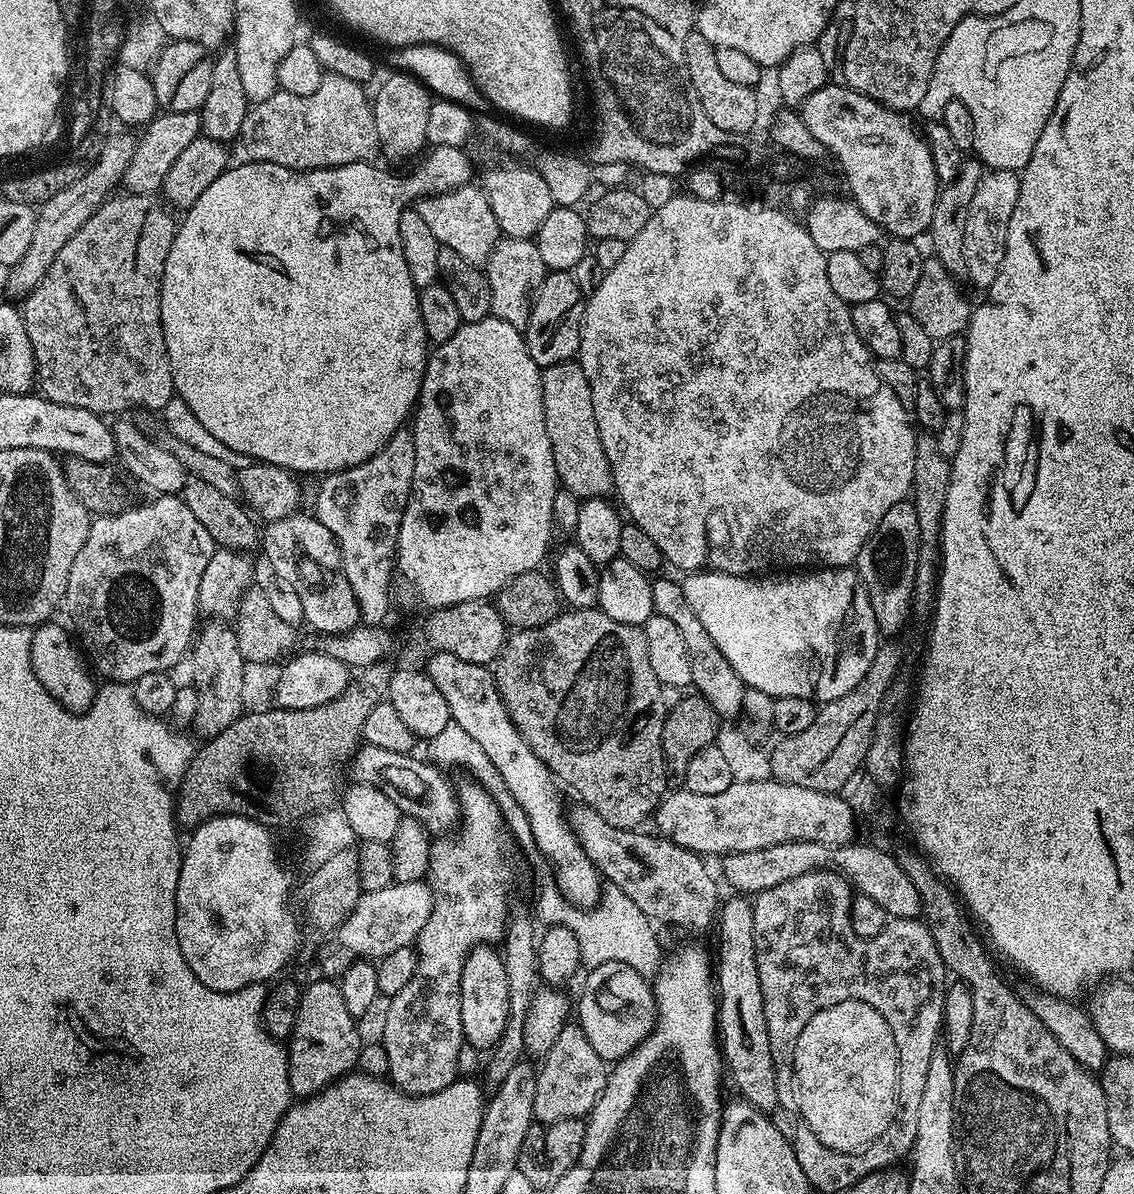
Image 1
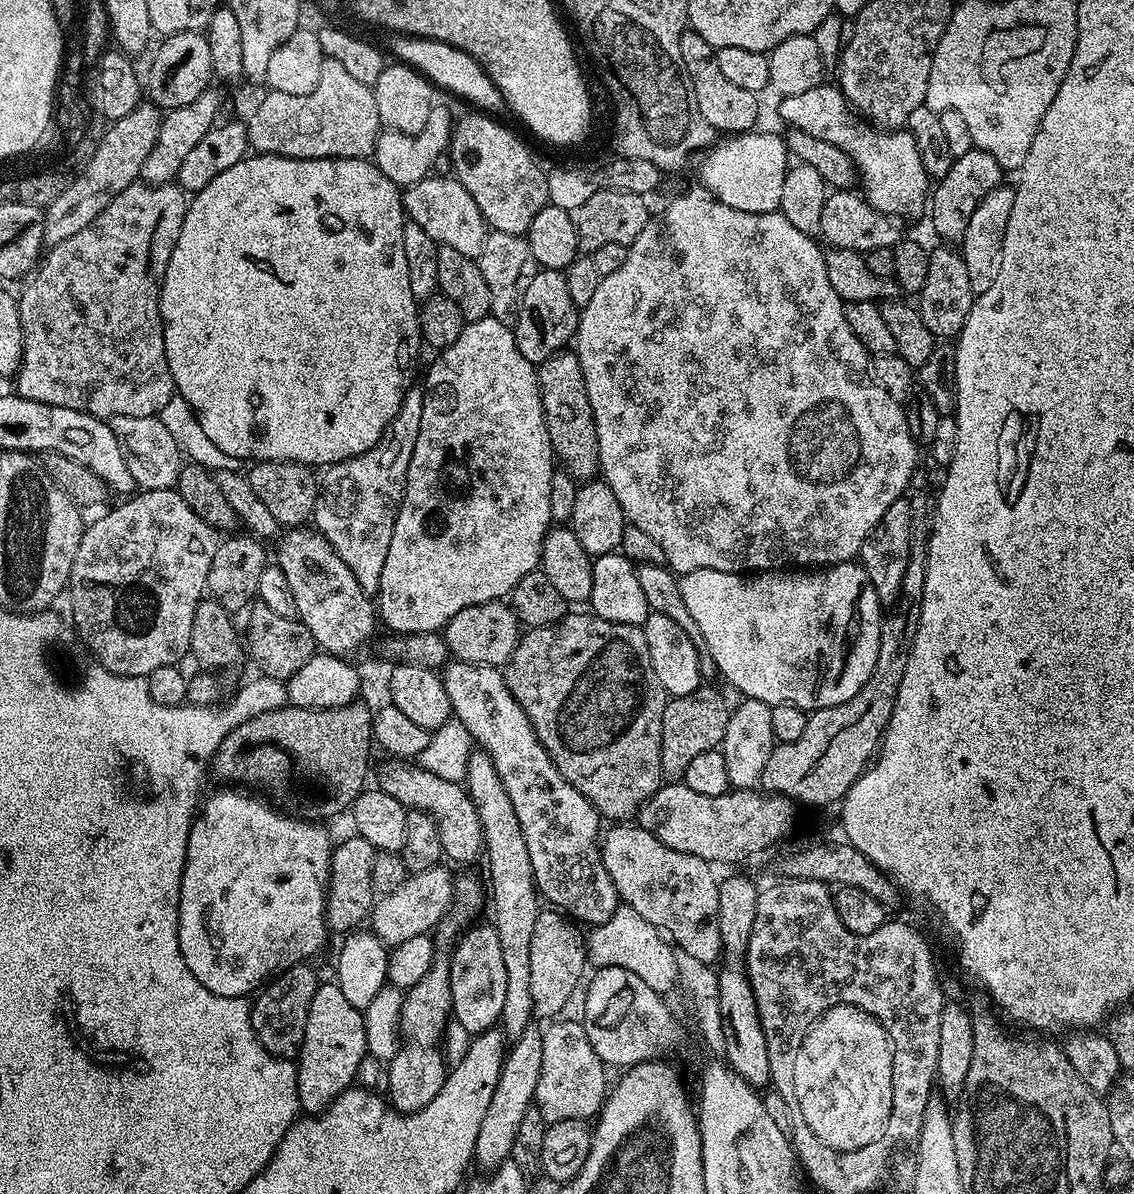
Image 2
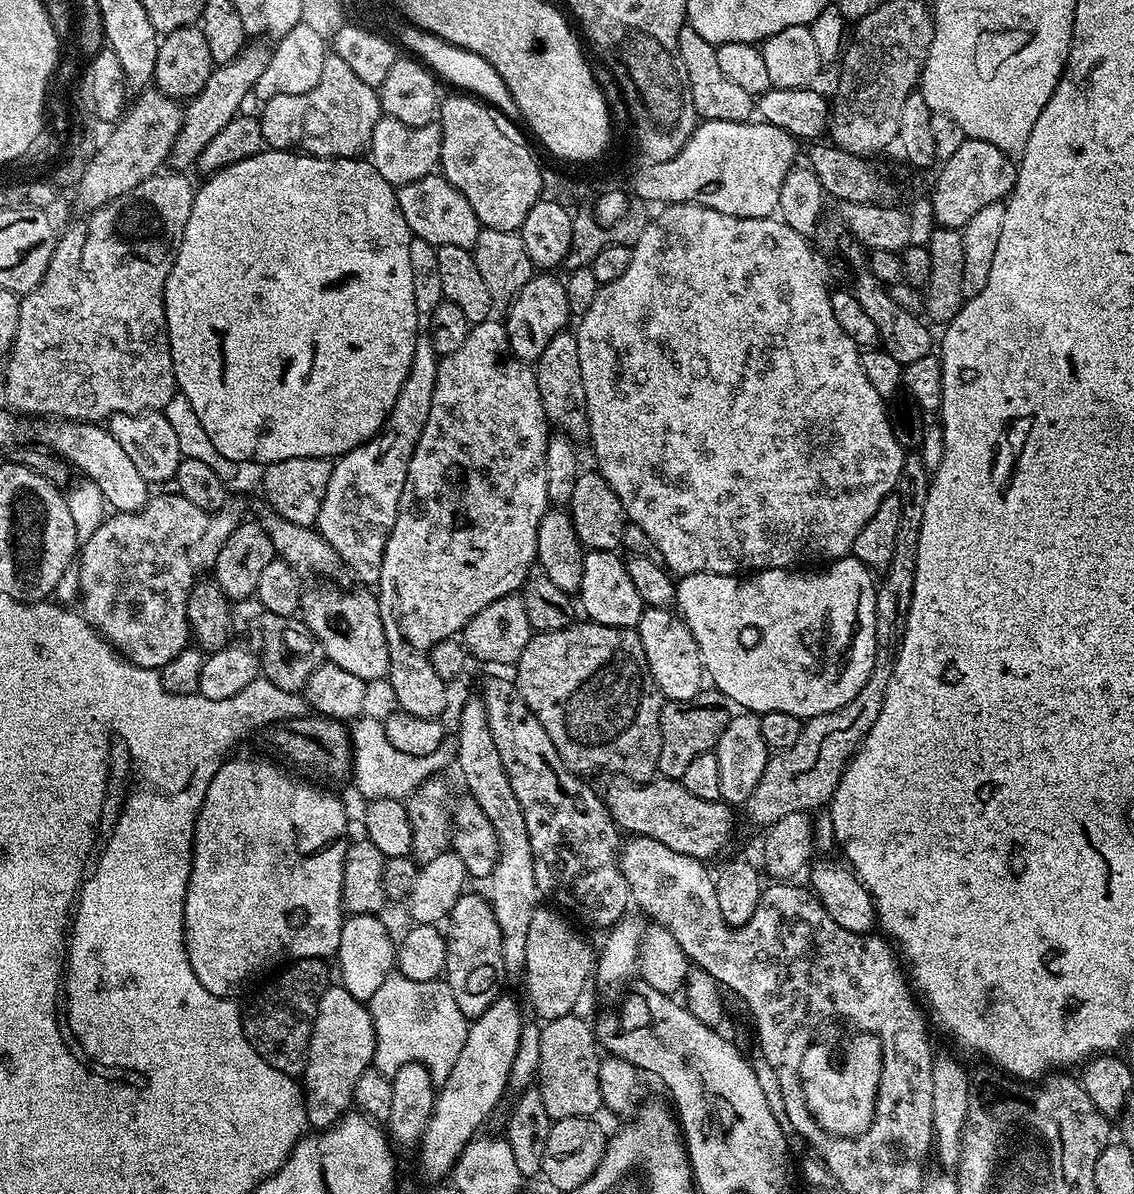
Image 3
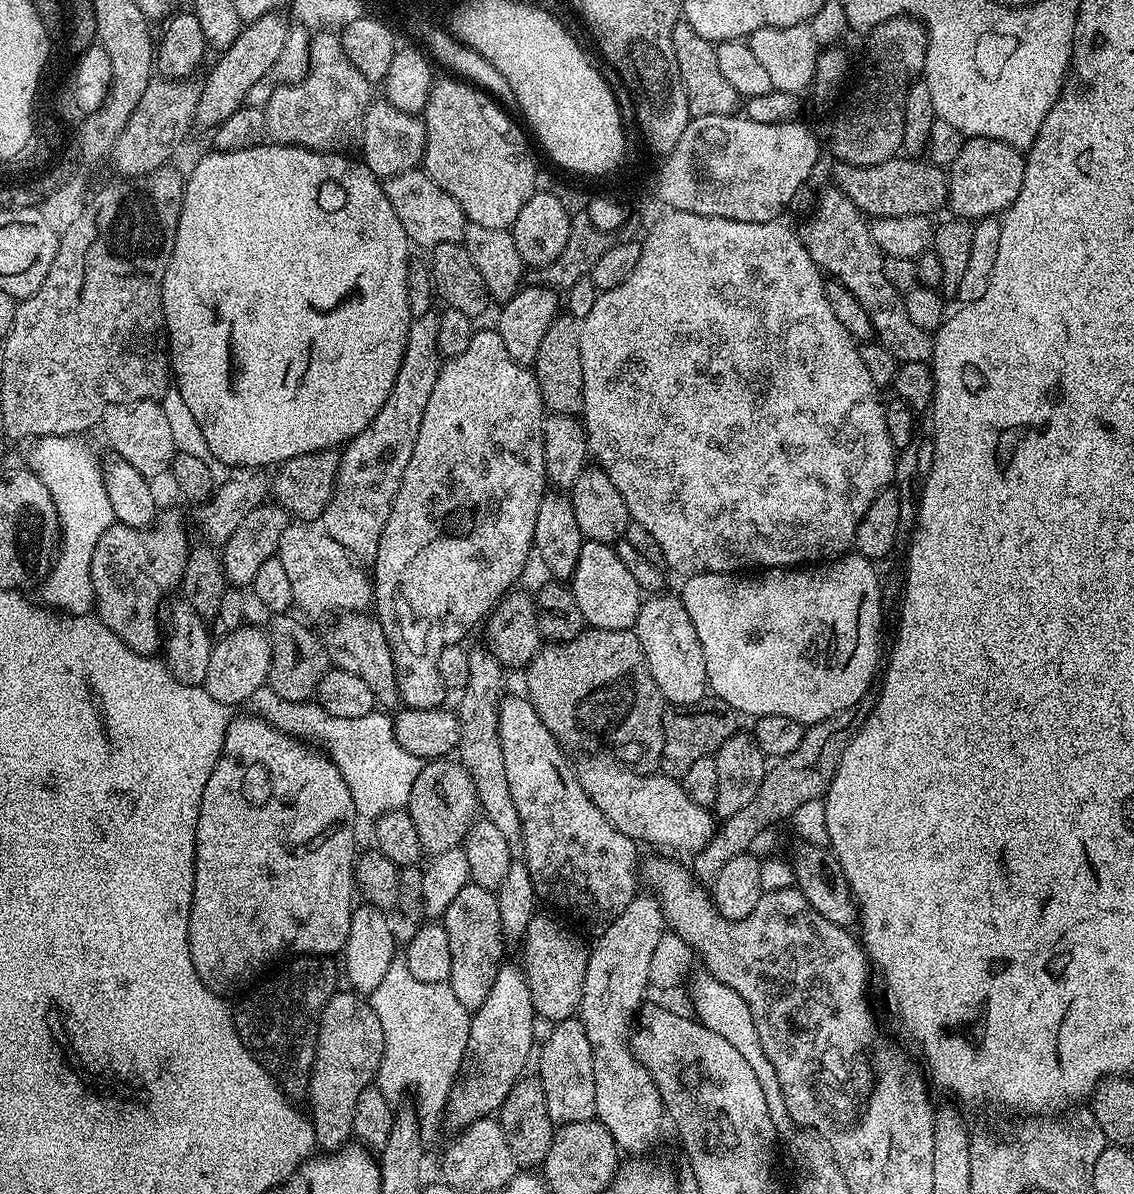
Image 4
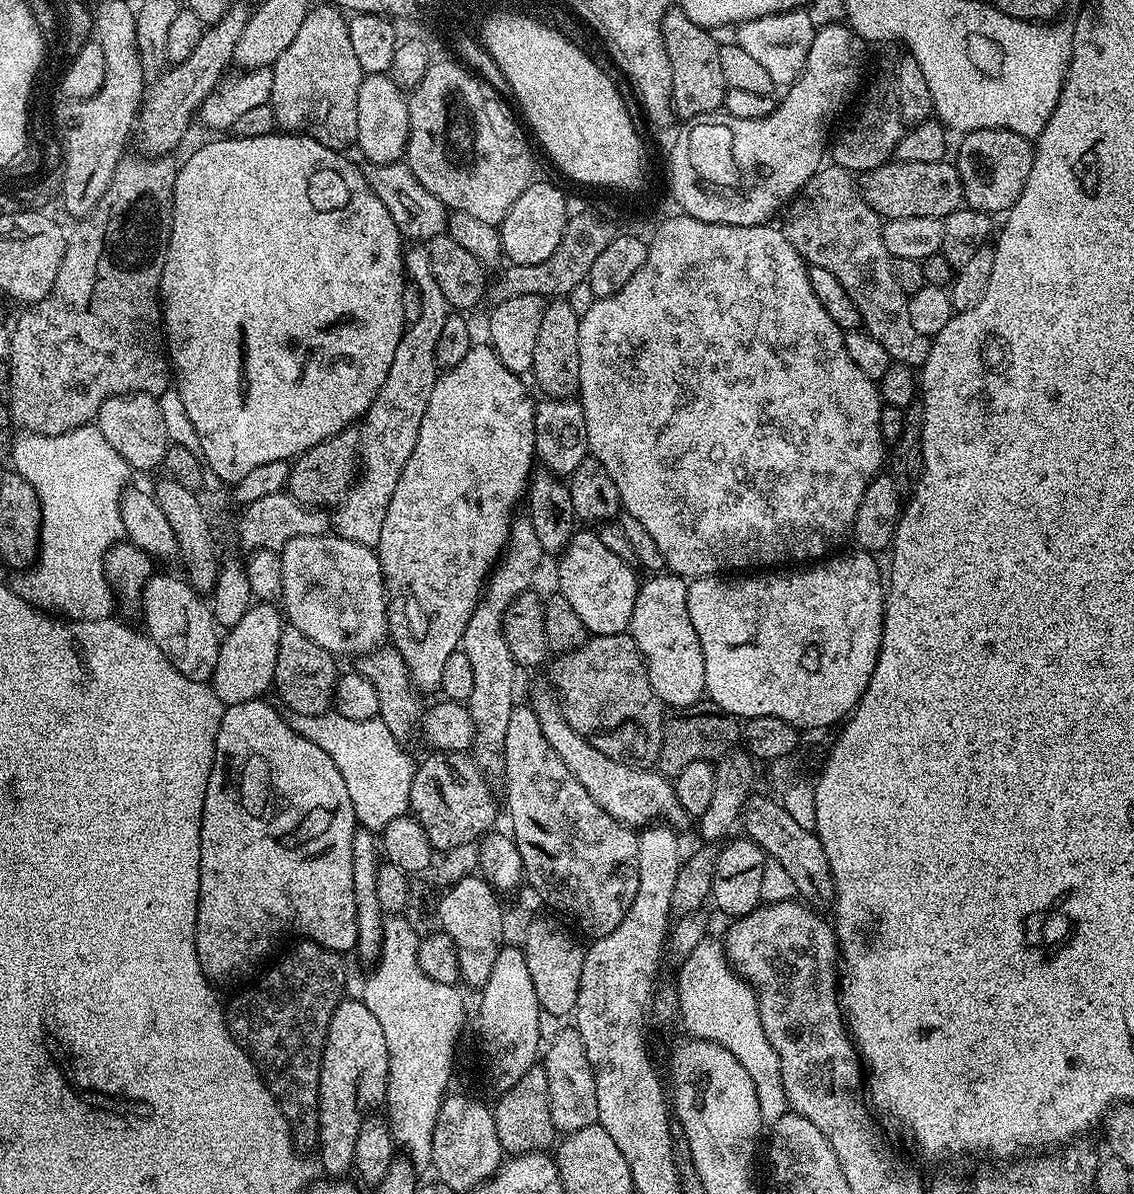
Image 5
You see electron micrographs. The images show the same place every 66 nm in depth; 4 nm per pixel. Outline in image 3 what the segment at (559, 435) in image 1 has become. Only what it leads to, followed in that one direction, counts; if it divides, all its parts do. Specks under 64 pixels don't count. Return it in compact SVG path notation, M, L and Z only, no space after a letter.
M571 331L559 332L550 338L550 346L534 361L538 390L549 425L555 426L573 442L588 440L588 411L586 389L582 386L582 366L578 366L578 342Z

